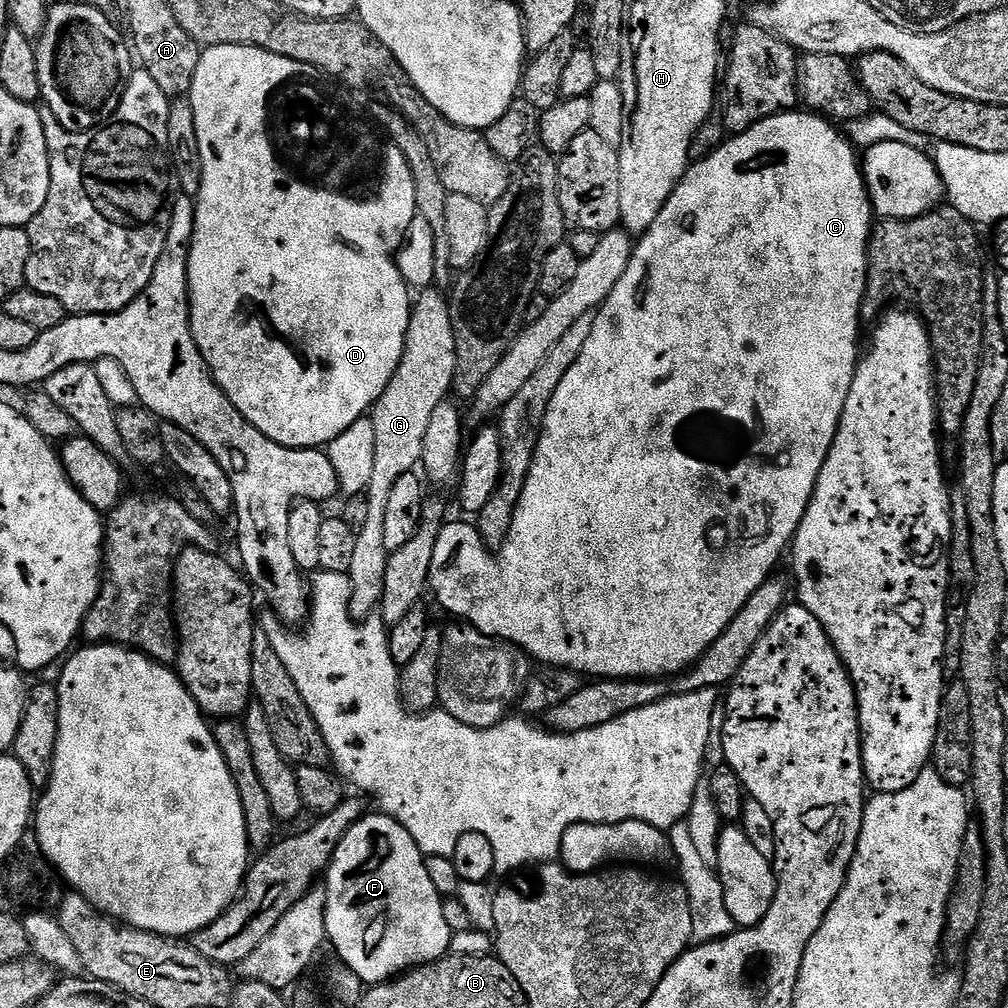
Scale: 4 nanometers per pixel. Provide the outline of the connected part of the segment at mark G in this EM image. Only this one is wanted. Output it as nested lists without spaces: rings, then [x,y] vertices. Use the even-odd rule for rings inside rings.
[[[435,287],[423,289],[415,297],[412,305],[412,317],[408,333],[404,339],[404,353],[400,359],[400,365],[396,368],[396,373],[392,376],[392,381],[386,386],[386,390],[380,395],[379,400],[375,401],[374,407],[370,412],[370,419],[374,428],[374,474],[370,478],[366,489],[367,508],[364,516],[364,525],[359,525],[356,541],[354,542],[354,559],[350,561],[350,566],[346,573],[352,593],[350,594],[350,606],[352,619],[360,622],[373,615],[374,610],[379,609],[380,599],[384,593],[384,579],[386,578],[386,566],[388,565],[389,550],[384,545],[384,518],[386,516],[386,498],[394,490],[396,480],[404,475],[411,473],[412,468],[421,463],[420,455],[424,445],[424,435],[430,414],[440,404],[445,403],[444,396],[454,388],[456,378],[456,339],[452,329],[452,315],[448,309],[449,301]]]

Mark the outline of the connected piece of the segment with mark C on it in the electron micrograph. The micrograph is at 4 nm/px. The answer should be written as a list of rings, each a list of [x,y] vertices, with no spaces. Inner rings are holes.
[[[789,110],[779,112],[765,120],[760,120],[747,128],[745,132],[733,135],[725,139],[723,144],[711,155],[702,160],[697,160],[685,172],[680,179],[680,185],[670,194],[666,206],[654,218],[654,222],[635,241],[630,266],[626,266],[626,274],[618,278],[618,286],[606,297],[598,311],[591,317],[592,329],[586,338],[586,346],[578,354],[574,366],[566,370],[566,378],[558,382],[558,390],[554,390],[554,396],[550,398],[550,404],[546,406],[544,421],[540,427],[540,436],[536,440],[536,453],[534,462],[530,466],[530,474],[526,478],[526,486],[522,486],[522,498],[518,498],[518,506],[514,510],[512,525],[504,538],[503,544],[499,545],[497,556],[491,556],[489,545],[484,543],[483,536],[471,523],[452,524],[445,523],[441,528],[436,545],[434,546],[434,558],[430,562],[430,574],[428,582],[430,592],[433,592],[440,600],[448,600],[452,612],[461,616],[461,621],[470,622],[471,627],[480,629],[484,636],[504,638],[507,632],[516,632],[514,643],[517,649],[529,652],[527,655],[533,661],[541,660],[544,666],[554,668],[569,668],[572,672],[580,673],[584,678],[599,678],[602,680],[646,680],[649,678],[671,678],[685,670],[691,669],[692,665],[704,655],[704,651],[713,644],[730,626],[730,622],[746,606],[750,594],[758,590],[773,575],[776,563],[780,555],[789,551],[790,545],[796,538],[796,531],[802,522],[802,518],[808,509],[808,503],[818,482],[818,474],[830,454],[830,446],[836,437],[836,431],[840,428],[842,410],[846,406],[846,398],[850,394],[850,386],[856,377],[858,367],[858,352],[856,347],[860,344],[860,320],[862,321],[862,309],[864,307],[864,288],[868,284],[868,242],[872,238],[874,227],[874,213],[872,201],[868,199],[868,188],[864,184],[864,174],[858,152],[848,145],[848,140],[839,132],[837,125],[831,119],[811,111]]]

